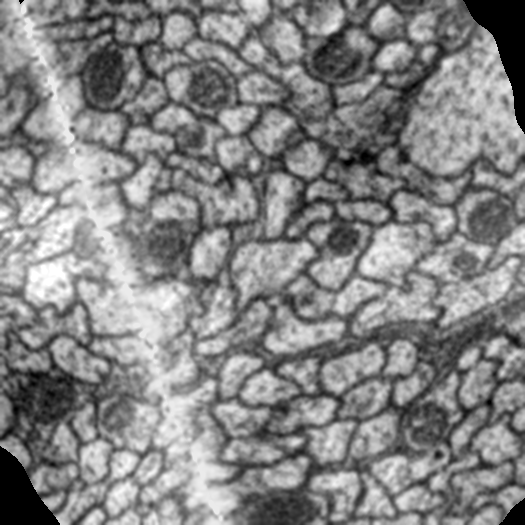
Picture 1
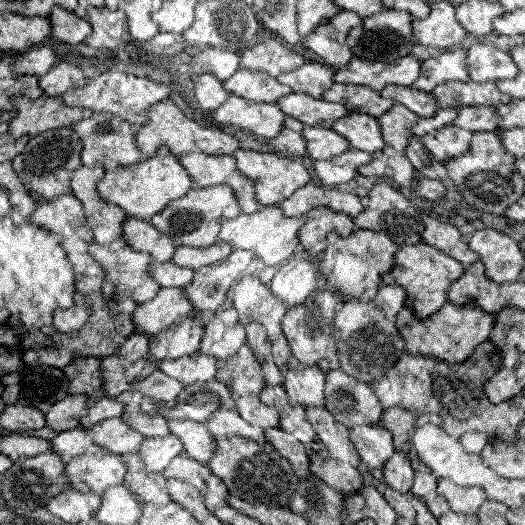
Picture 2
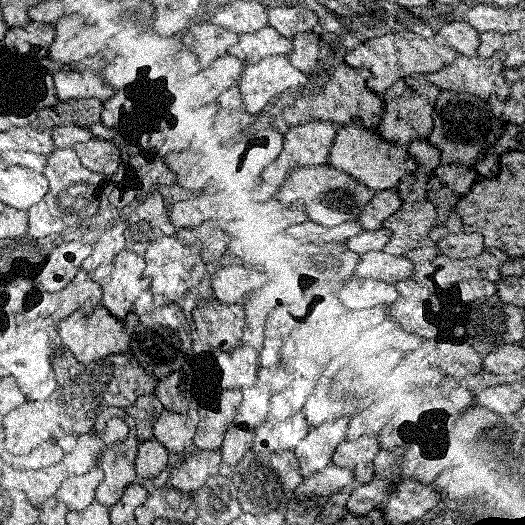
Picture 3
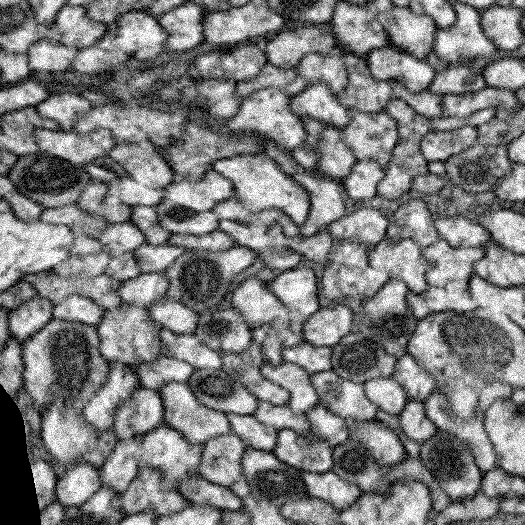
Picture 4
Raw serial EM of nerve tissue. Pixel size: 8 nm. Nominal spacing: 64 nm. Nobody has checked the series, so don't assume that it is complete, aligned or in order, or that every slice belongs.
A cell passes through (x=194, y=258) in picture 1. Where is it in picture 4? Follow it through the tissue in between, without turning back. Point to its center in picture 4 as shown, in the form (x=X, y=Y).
(x=295, y=287)

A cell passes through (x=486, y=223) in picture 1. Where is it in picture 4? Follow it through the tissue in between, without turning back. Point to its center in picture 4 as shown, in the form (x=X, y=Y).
(x=49, y=179)

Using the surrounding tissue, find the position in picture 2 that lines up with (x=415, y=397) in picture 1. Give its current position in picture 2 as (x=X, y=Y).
(x=225, y=50)

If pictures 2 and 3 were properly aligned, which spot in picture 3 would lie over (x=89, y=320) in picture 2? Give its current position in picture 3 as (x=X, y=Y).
(x=451, y=252)

